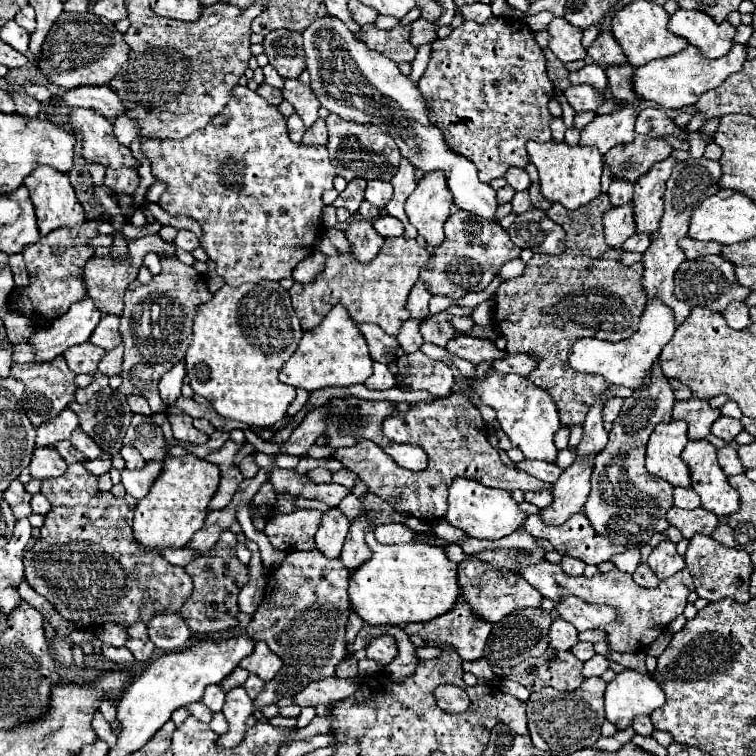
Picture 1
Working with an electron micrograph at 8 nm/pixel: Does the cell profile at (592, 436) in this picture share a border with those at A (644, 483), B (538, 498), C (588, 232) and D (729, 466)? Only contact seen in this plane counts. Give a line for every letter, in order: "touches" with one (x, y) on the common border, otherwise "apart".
A: touches (603, 448)
B: apart
C: touches (591, 404)
D: apart

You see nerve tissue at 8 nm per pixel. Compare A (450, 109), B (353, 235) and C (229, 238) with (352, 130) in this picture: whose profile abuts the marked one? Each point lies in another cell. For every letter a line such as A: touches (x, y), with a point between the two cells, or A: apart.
A: apart
B: apart
C: touches (330, 160)

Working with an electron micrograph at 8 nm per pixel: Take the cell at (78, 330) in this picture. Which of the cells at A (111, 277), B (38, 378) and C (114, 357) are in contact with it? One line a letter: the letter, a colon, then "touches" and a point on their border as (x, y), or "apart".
A: touches (94, 304)
B: touches (49, 360)
C: apart

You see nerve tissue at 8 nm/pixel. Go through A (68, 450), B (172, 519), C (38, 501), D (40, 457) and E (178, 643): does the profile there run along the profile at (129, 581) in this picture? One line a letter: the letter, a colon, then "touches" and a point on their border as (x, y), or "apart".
A: touches (75, 462)
B: touches (141, 544)
C: touches (48, 500)
D: touches (57, 476)
E: touches (162, 612)

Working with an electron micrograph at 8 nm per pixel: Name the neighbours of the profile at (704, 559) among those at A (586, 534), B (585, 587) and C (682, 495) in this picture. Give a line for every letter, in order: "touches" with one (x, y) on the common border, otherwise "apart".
A: apart
B: touches (691, 578)
C: apart

